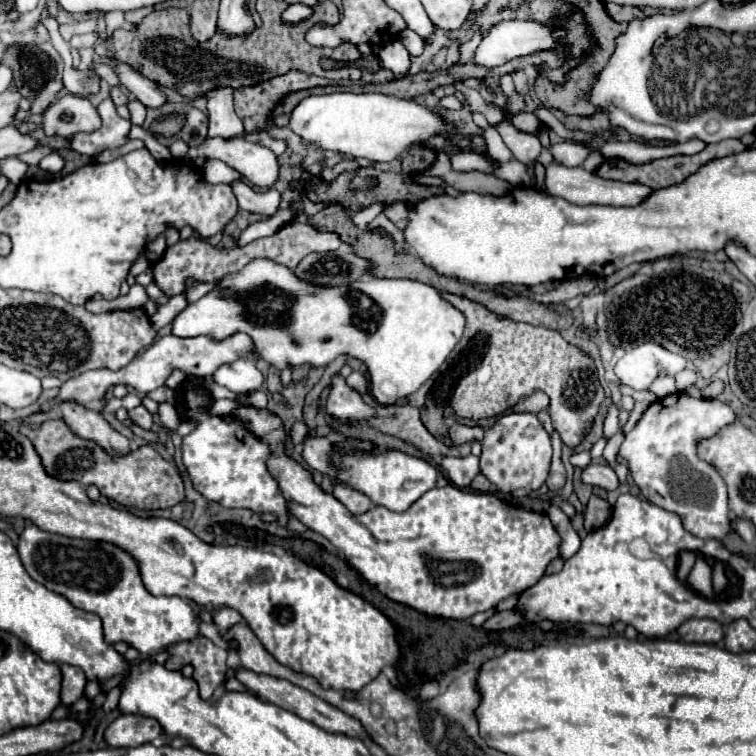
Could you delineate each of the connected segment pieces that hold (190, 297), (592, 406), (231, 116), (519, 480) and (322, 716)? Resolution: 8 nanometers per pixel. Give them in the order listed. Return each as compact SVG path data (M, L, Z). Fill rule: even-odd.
M195 283L193 287L189 287L189 289L185 291L185 297L187 297L187 301L197 301L197 299L201 299L205 293L209 293L213 287L215 287L215 283Z
M443 293L443 299L463 311L467 321L455 351L481 355L477 367L459 379L450 400L453 411L459 417L479 421L503 415L519 399L529 397L533 391L545 391L551 399L555 431L565 445L575 449L591 429L599 405L605 399L593 361L553 329L499 319L483 305L459 295Z
M217 87L205 93L211 137L237 137L245 131L233 111L233 91L233 87Z
M507 413L497 419L497 423L485 431L483 453L481 453L481 473L503 493L515 489L537 491L551 465L551 439L539 419L533 413Z
M239 669L239 671L235 673L235 677L237 677L249 691L257 693L261 699L265 699L265 701L269 701L269 703L273 703L273 705L279 705L279 707L283 707L283 709L287 709L287 711L291 711L291 713L295 713L295 715L307 719L307 721L315 721L315 725L319 725L319 727L323 727L323 729L327 729L327 731L331 731L331 733L347 733L347 735L361 737L361 739L367 737L367 733L363 733L363 727L359 725L359 721L355 721L353 717L347 717L343 711L335 709L333 705L327 705L327 703L325 703L323 699L319 699L317 695L313 695L313 693L309 693L309 691L305 691L305 689L293 685L293 683L289 683L287 679L279 679L279 677L271 677L271 675L259 675L259 673L253 673L253 671L249 671L249 669Z

